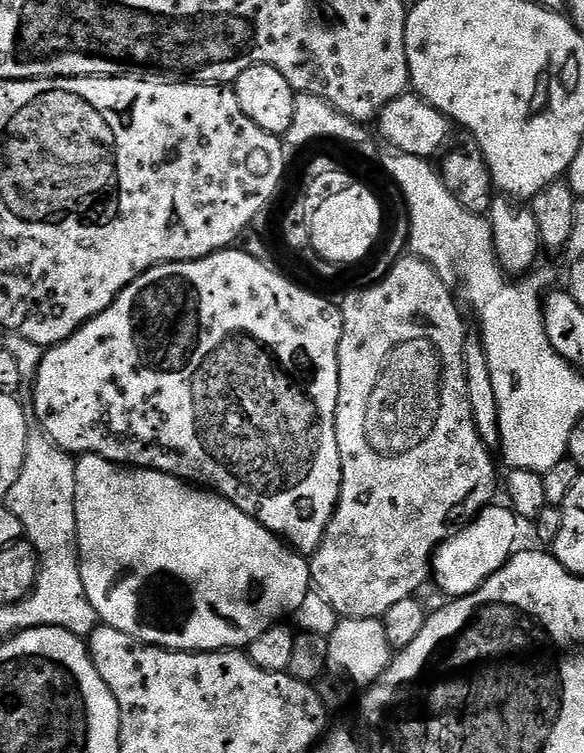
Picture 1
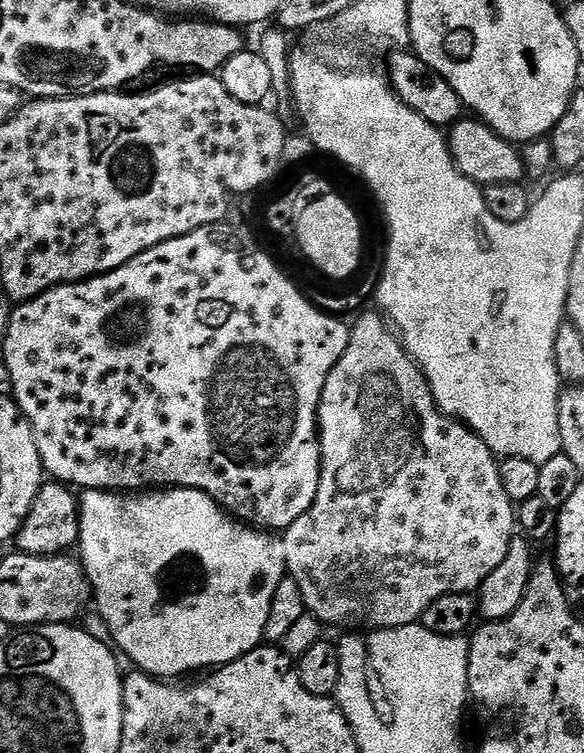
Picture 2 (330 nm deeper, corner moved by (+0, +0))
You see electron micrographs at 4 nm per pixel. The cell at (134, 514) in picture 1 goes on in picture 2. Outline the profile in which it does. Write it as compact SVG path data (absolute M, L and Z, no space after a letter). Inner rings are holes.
M169 487L167 490L144 490L139 494L121 494L118 492L105 492L103 490L88 490L79 497L80 502L80 543L78 545L78 556L84 566L84 573L88 576L88 580L92 583L94 593L94 604L98 609L98 614L106 622L106 626L110 626L110 634L112 635L112 644L116 648L126 650L126 654L130 654L133 665L139 671L147 672L149 676L157 678L180 678L176 676L184 676L187 672L196 672L199 668L208 668L204 670L215 670L222 664L229 664L238 658L245 656L247 652L261 647L264 640L264 631L266 630L266 618L270 618L270 602L274 599L274 590L278 590L278 582L282 582L288 571L286 566L286 550L284 549L283 539L279 535L273 534L268 530L257 530L255 527L249 526L247 523L241 522L233 518L229 513L225 512L215 500L211 500L204 492L199 492L193 488Z

